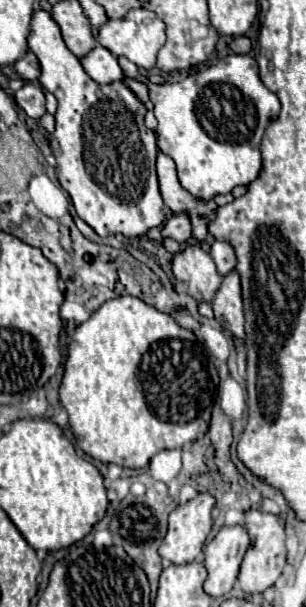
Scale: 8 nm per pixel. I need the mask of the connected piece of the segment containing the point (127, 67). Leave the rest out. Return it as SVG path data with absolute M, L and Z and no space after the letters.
M118 56L118 64L120 64L120 68L124 70L124 74L126 74L128 78L136 78L136 80L144 80L144 82L148 82L148 78L142 76L142 74L138 72L138 66L132 64L130 60L126 60L124 56Z

